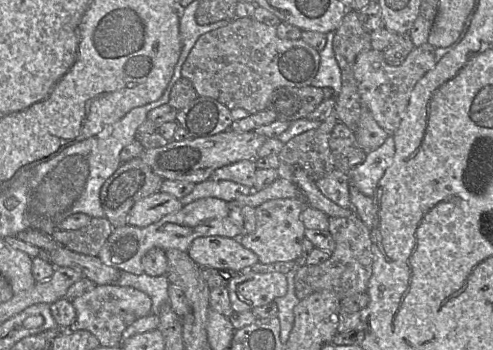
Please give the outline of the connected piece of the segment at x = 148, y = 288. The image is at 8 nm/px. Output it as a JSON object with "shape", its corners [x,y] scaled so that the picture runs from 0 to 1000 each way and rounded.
{"shape":[[[245,777],[233,811],[270,820],[296,837],[308,860],[308,897],[323,900],[329,877],[343,866],[341,820],[345,809],[337,786],[302,789],[294,777],[286,786]]]}

